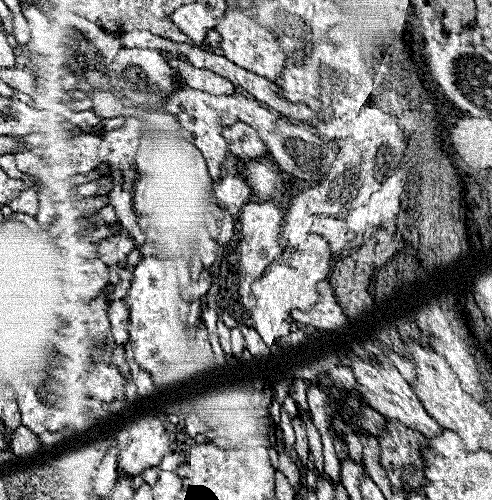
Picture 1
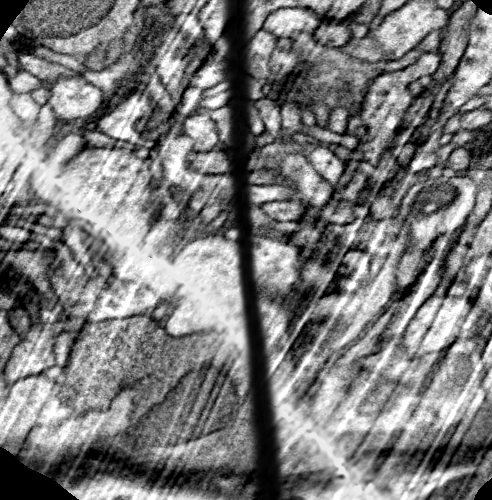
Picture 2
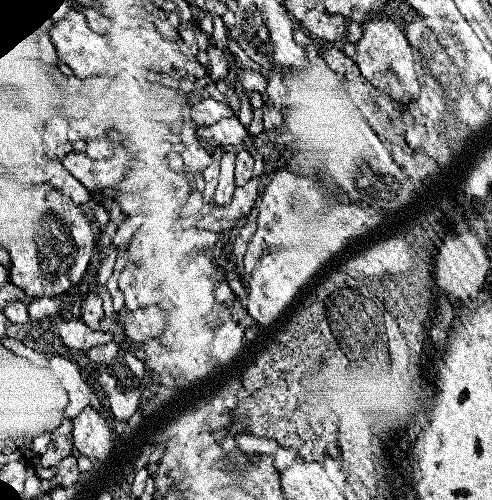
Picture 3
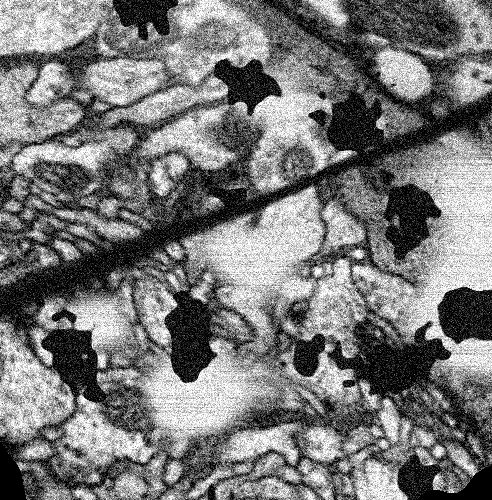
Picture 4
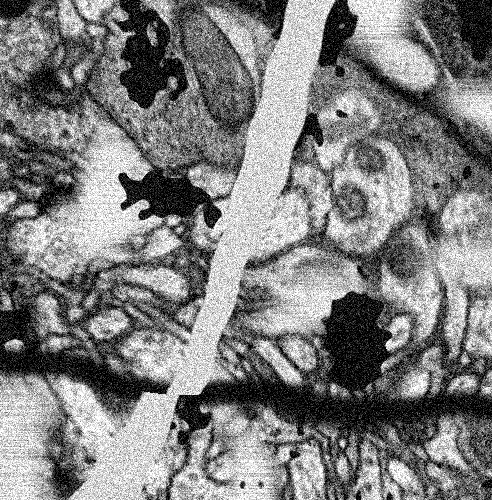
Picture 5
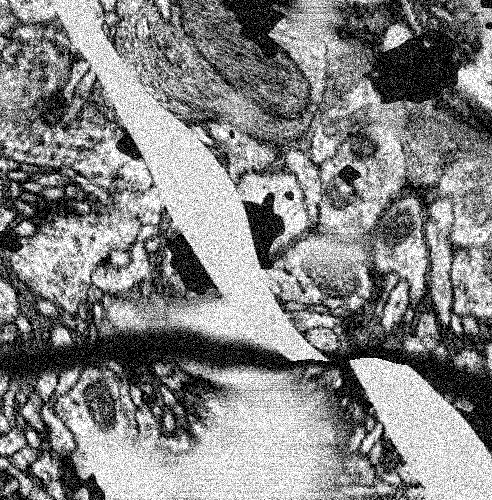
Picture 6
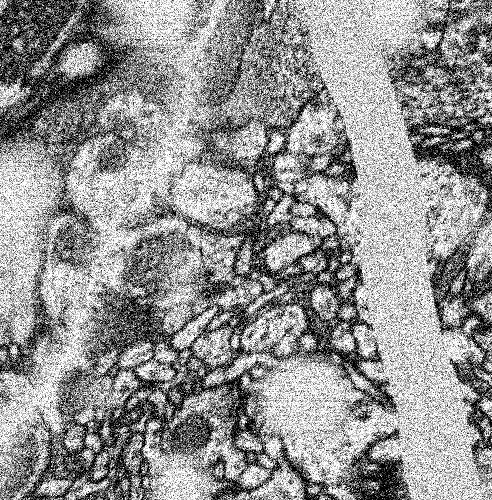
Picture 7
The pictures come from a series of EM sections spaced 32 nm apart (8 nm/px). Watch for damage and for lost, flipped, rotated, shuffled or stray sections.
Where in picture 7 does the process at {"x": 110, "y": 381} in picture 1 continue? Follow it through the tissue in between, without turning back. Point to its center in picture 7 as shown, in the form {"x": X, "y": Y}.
{"x": 342, "y": 341}

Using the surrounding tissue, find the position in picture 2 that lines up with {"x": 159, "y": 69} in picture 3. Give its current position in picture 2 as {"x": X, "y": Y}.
{"x": 365, "y": 117}

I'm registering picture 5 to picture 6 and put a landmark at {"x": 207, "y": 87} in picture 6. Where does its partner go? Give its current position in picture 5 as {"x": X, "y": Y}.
{"x": 197, "y": 118}

